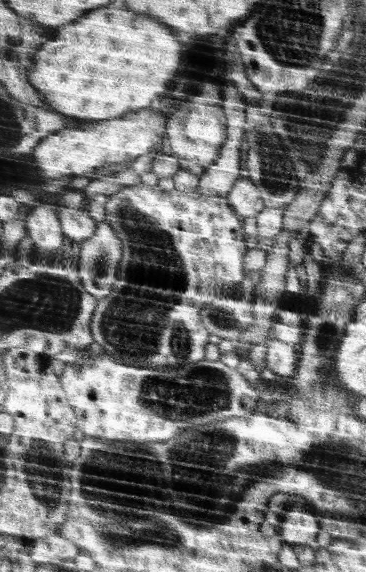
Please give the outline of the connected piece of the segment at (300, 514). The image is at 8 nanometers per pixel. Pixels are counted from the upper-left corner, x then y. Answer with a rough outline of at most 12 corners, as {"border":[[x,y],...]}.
{"border":[[295,506],[283,536],[291,544],[317,544],[319,518]]}

